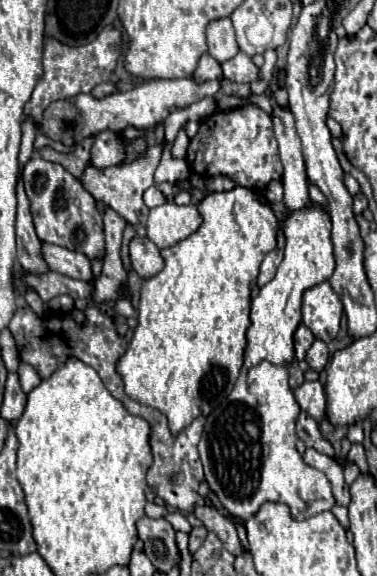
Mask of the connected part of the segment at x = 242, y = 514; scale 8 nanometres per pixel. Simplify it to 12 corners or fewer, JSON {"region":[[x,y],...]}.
{"region":[[330,216],[284,220],[252,300],[244,366],[206,418],[200,460],[228,512],[332,510],[296,452],[288,386],[302,292],[334,272]]}

